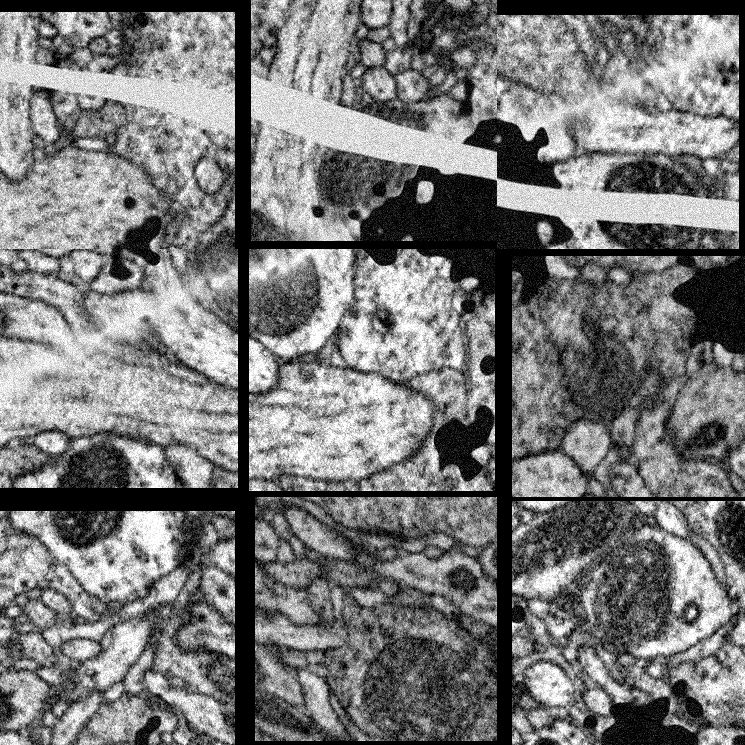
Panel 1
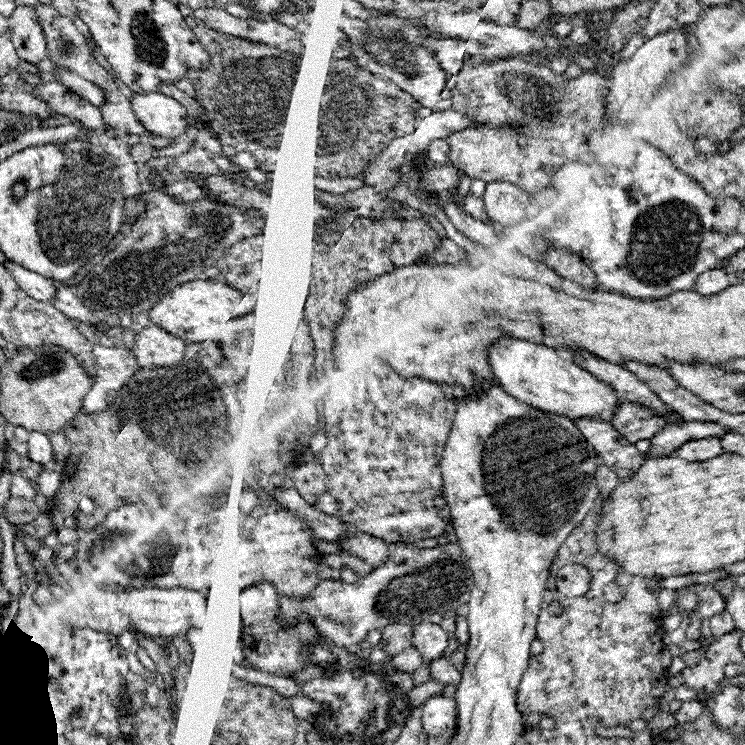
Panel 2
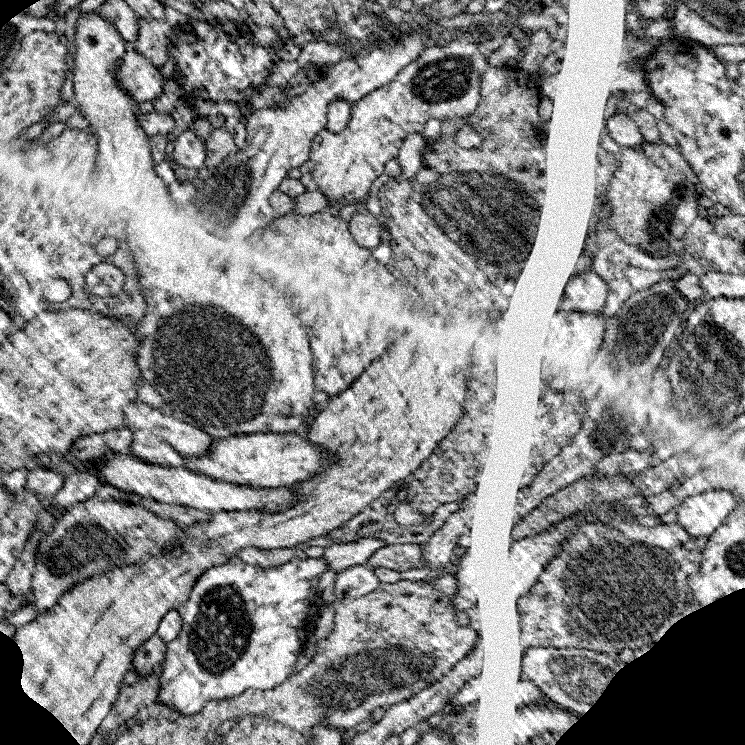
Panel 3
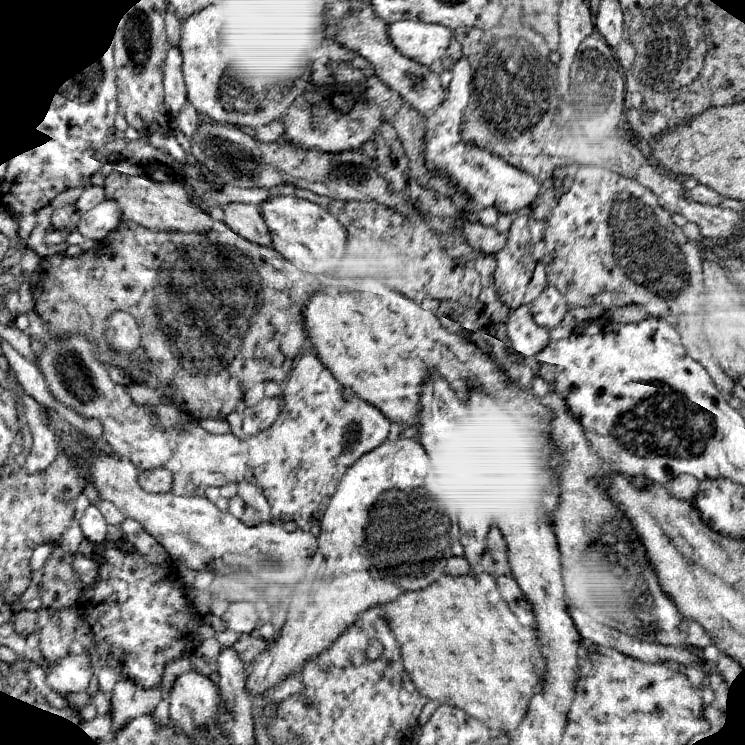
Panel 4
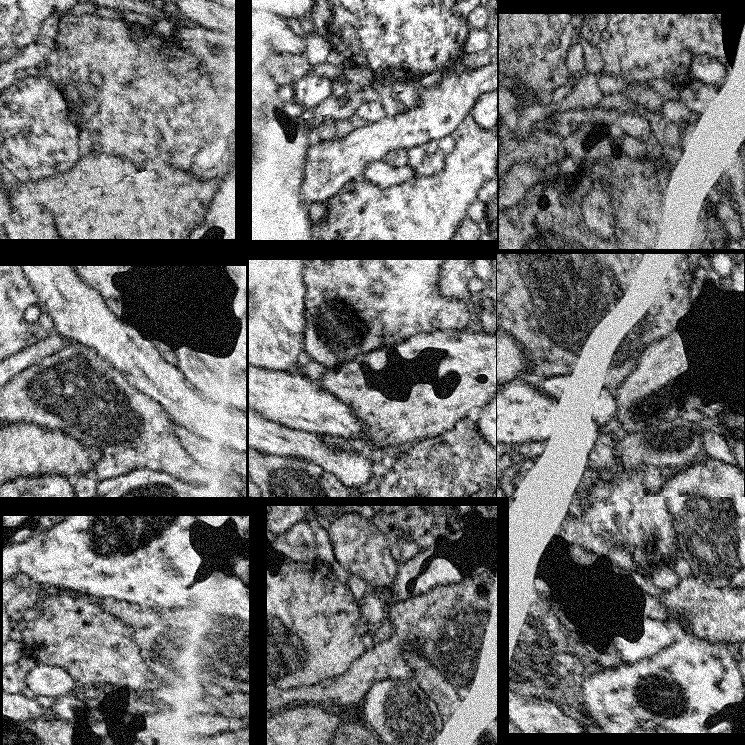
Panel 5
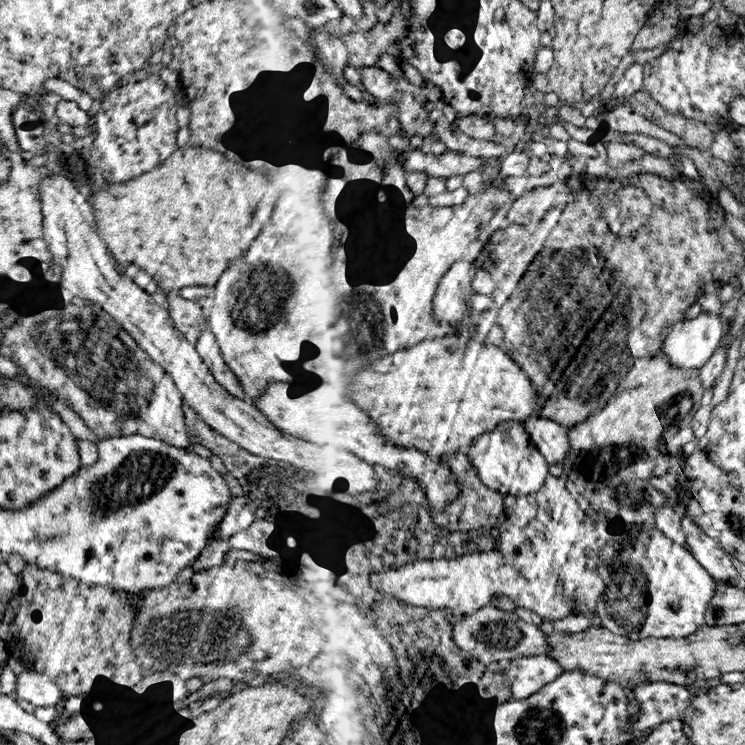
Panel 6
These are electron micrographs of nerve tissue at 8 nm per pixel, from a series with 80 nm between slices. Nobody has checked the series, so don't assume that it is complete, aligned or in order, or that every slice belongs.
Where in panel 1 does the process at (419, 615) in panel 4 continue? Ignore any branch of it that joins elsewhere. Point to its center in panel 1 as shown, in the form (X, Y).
(81, 209)

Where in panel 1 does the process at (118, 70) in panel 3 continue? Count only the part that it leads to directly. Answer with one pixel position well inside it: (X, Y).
(377, 6)

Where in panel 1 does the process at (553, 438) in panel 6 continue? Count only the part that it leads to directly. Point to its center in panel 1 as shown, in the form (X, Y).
(588, 444)

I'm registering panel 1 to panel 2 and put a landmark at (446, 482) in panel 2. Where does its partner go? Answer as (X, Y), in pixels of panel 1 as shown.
(348, 279)

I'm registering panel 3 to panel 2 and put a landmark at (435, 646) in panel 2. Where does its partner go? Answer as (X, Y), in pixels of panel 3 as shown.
(186, 147)

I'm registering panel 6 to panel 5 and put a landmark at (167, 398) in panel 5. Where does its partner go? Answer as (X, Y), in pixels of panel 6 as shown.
(170, 366)

